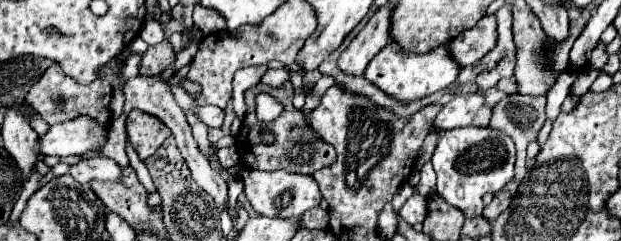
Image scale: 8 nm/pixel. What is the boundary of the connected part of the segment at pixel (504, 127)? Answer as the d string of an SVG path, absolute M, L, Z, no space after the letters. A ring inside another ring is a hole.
M507 95L493 107L493 117L489 121L491 129L507 133L517 145L517 165L515 179L525 175L525 149L537 139L541 125L545 123L545 97L529 95Z

